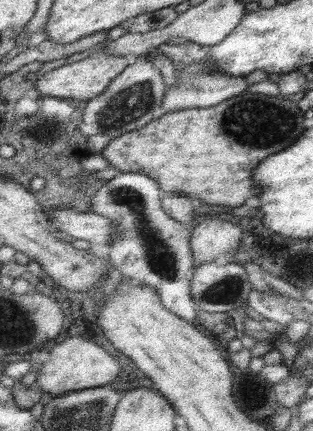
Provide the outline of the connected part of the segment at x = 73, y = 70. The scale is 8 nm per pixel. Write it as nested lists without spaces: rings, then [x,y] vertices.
[[[98,51],[91,56],[87,56],[82,61],[64,64],[58,69],[52,69],[41,75],[34,81],[35,89],[38,94],[57,99],[72,99],[78,101],[92,100],[120,74],[128,65],[135,60],[134,56],[108,56],[102,51]]]

